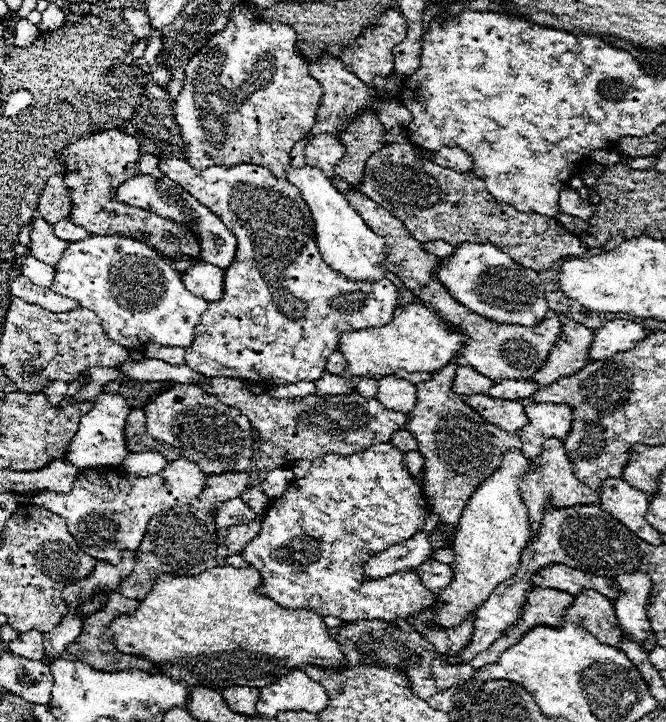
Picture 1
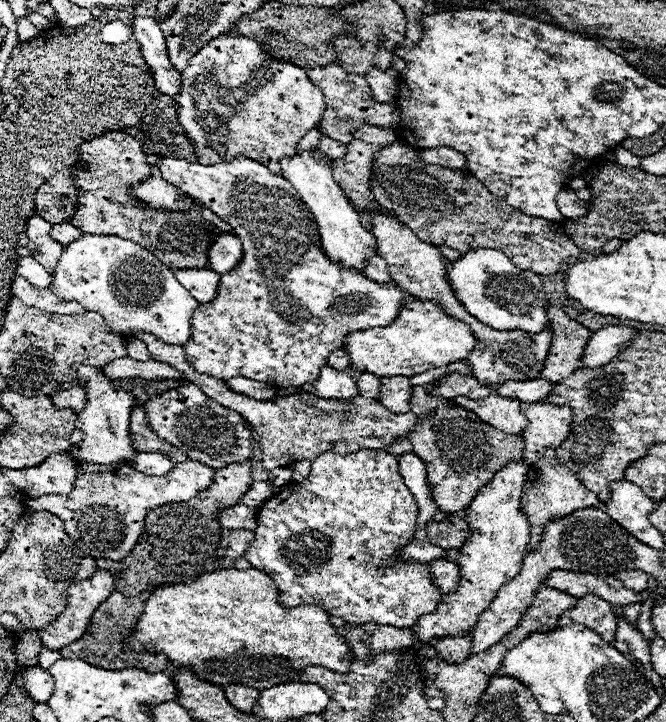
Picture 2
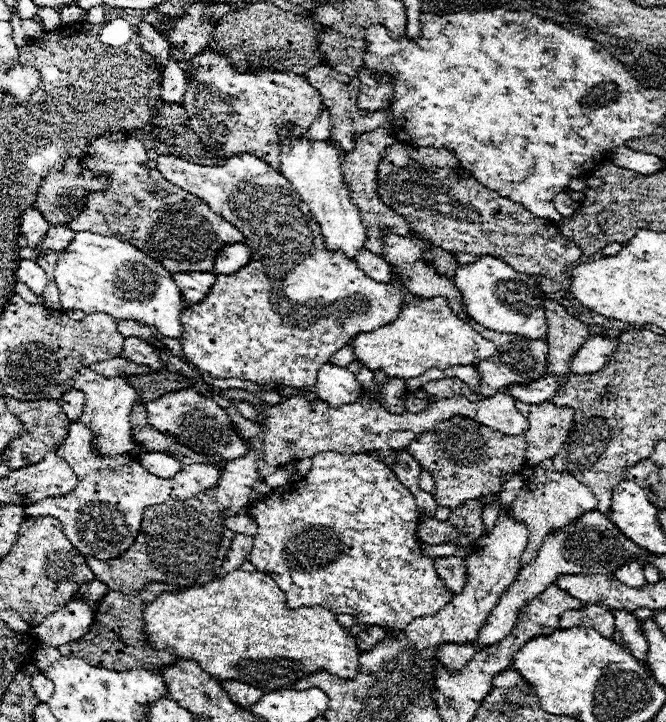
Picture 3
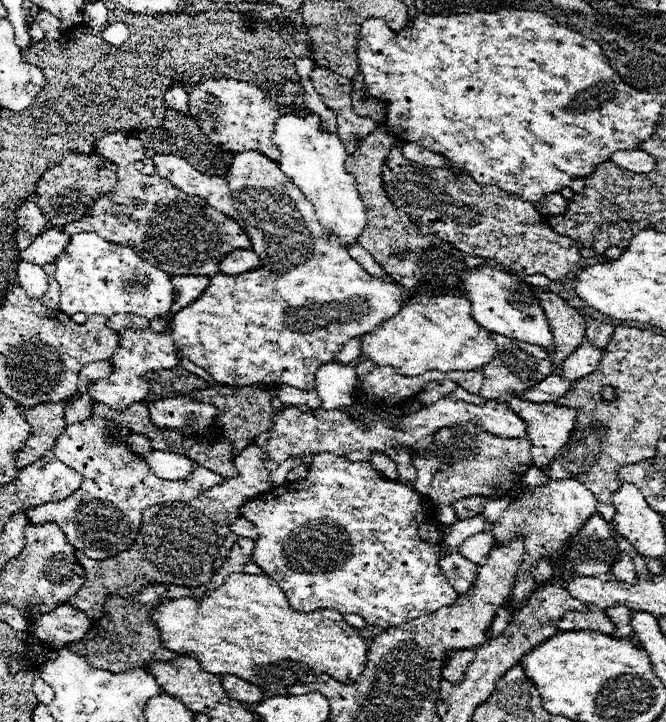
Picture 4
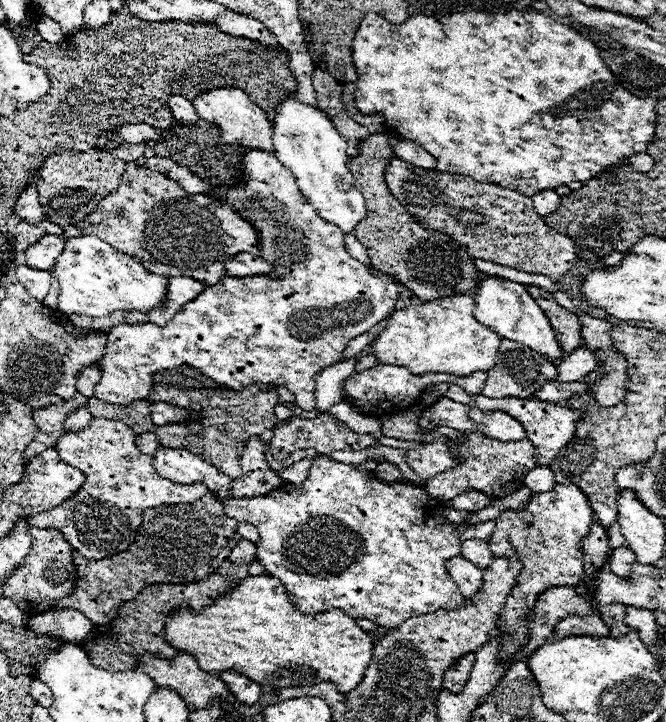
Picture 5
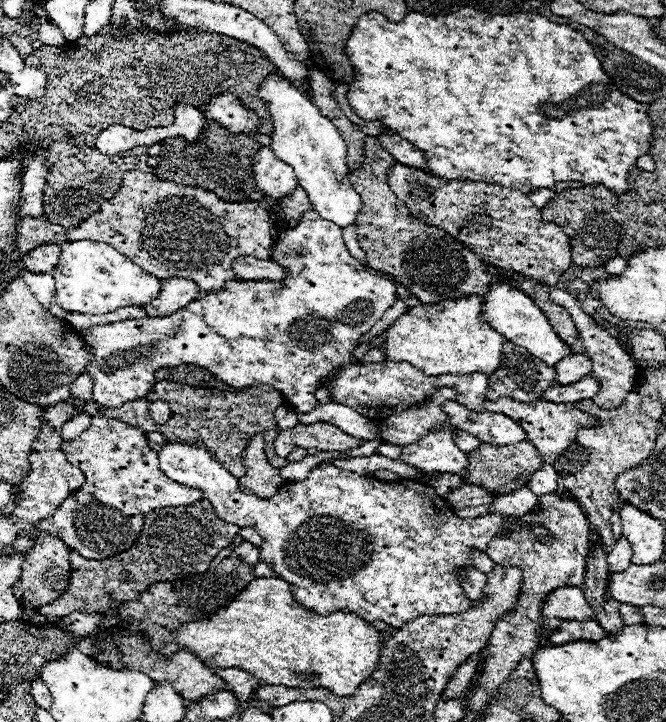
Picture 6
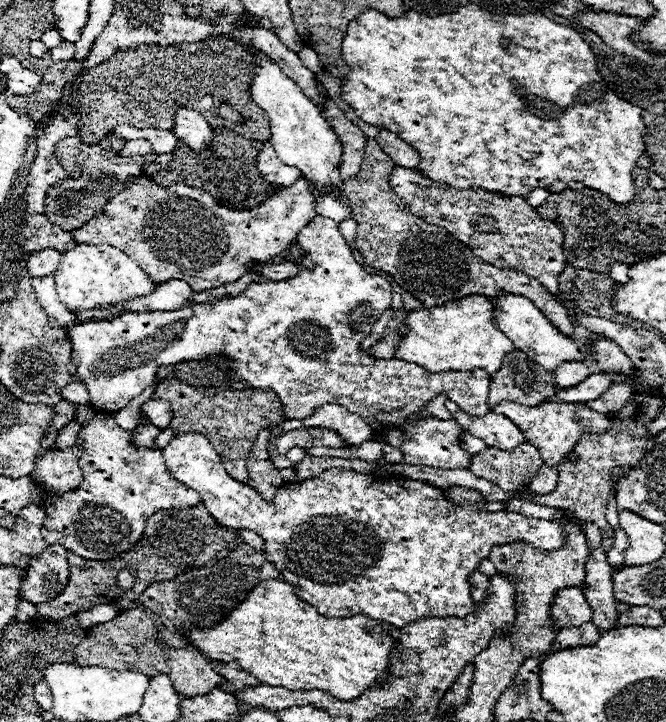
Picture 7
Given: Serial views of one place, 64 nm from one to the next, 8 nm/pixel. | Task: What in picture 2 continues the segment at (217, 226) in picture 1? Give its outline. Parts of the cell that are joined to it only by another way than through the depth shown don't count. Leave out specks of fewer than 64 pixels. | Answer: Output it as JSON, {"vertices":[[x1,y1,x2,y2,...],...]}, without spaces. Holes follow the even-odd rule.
{"vertices":[[156,166,152,170,152,176,146,182,142,182,140,186,134,186,130,190,132,190,132,194,136,198,140,198,140,200,144,200,144,202,148,202,148,204,152,204,156,208,160,208,160,206,162,208,168,208,168,210,184,210,184,208,190,208,188,202,178,200,178,188,172,186,172,184,168,184,160,176,160,172,156,170],[218,234,208,254,208,266,214,272,226,274,242,260,242,242,234,234]]}

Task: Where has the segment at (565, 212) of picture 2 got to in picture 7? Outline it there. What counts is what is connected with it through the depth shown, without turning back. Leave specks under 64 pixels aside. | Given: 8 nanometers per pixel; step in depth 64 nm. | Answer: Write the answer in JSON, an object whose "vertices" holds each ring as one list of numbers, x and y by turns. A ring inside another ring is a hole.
{"vertices":[[536,188,536,190,532,190,530,194,526,194,524,196,524,200,528,202,528,204,532,204,534,208,538,208,540,204,544,204,546,202,546,198,550,196,550,192,546,190,546,188]]}

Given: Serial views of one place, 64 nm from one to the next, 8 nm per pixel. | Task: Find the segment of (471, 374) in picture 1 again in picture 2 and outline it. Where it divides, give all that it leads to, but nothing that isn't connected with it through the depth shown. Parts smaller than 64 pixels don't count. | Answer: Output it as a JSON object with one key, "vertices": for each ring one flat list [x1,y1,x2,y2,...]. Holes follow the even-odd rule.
{"vertices":[[452,374,436,386,436,396,448,398,448,400,454,396,468,396,468,398,482,396,484,398,490,392,492,392,490,386,480,386,474,376,462,376,462,374,460,376]]}

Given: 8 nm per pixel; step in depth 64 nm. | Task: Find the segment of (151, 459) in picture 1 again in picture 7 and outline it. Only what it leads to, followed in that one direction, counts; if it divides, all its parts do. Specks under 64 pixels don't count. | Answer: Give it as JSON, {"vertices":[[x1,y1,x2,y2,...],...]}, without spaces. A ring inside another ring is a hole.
{"vertices":[[198,432,178,434,162,448,164,462,176,480,196,488,202,504,224,526,234,530,254,530,264,538,264,556,272,562,284,580,294,586,296,594,328,618,348,618,364,614,398,628,420,618,448,618,468,616,474,610,468,578,488,558,490,550,500,544,526,542,540,550,560,550,564,546,564,526,560,520,528,518,514,512,488,512,486,502,454,504,440,488,404,476,378,476,370,472,354,472,344,468,330,468,316,480,300,484,286,482,272,504,262,496,228,476,220,456,210,440]]}

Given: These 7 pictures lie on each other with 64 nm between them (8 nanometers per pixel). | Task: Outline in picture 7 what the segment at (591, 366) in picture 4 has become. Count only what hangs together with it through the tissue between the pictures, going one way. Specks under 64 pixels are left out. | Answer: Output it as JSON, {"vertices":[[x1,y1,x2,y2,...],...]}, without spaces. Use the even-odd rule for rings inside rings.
{"vertices":[[564,362,554,370,554,380,558,388,572,388,580,384,584,376,590,376,590,368,584,362]]}

